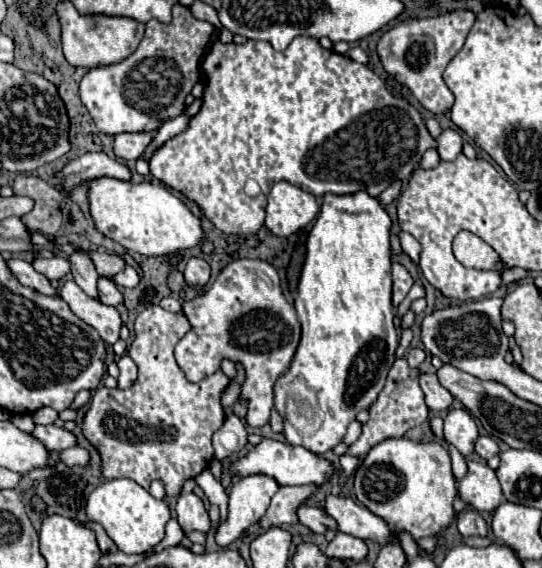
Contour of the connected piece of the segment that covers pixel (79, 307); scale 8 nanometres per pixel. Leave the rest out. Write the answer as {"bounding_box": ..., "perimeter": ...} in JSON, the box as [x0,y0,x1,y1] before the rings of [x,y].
{"bounding_box":[60,280,122,344],"perimeter":[[[68,280],[60,288],[60,296],[80,320],[96,328],[104,342],[114,344],[118,340],[122,320],[120,312],[114,306],[106,306],[104,302],[90,298],[74,280]]]}

